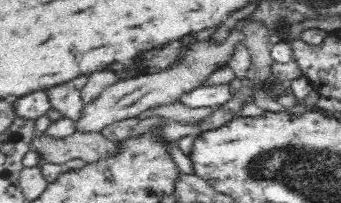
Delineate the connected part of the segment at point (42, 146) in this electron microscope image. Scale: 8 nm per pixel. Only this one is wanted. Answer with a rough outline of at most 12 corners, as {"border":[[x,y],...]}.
{"border":[[101,132],[32,140],[51,164],[115,158],[121,143]]}

